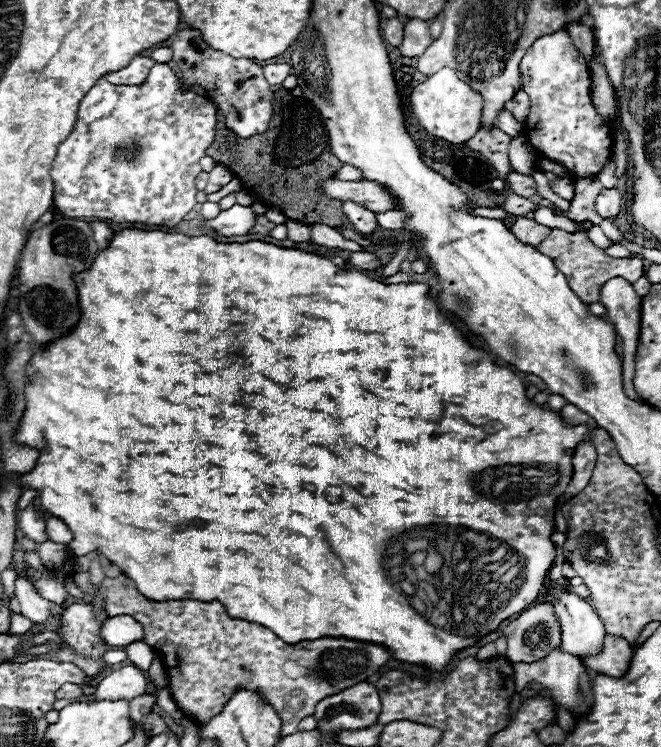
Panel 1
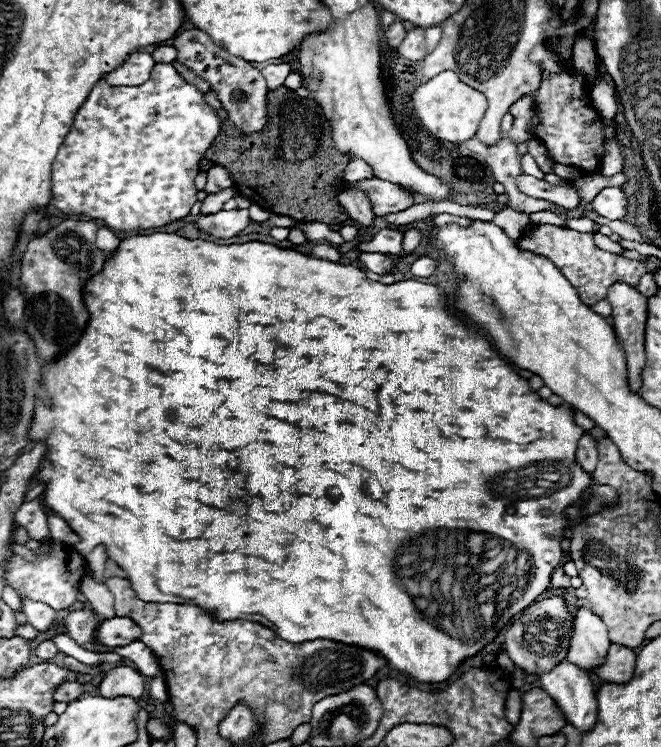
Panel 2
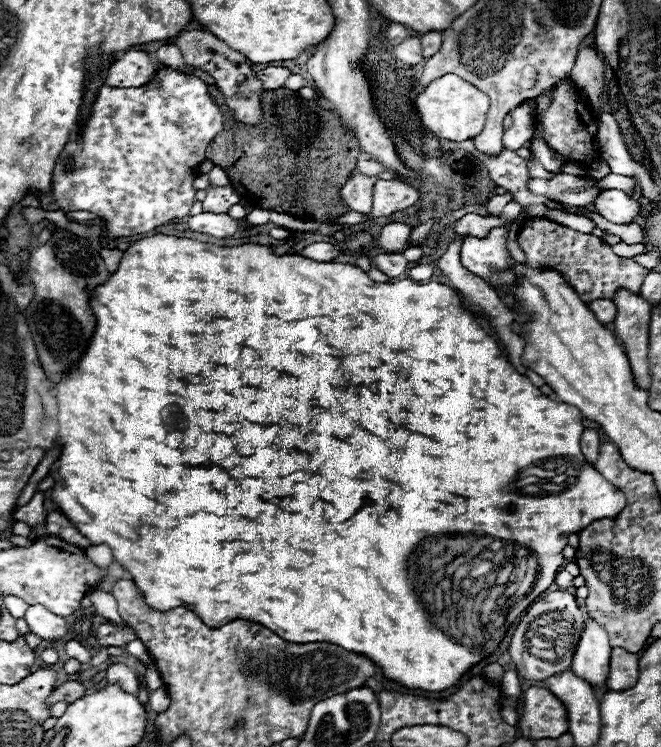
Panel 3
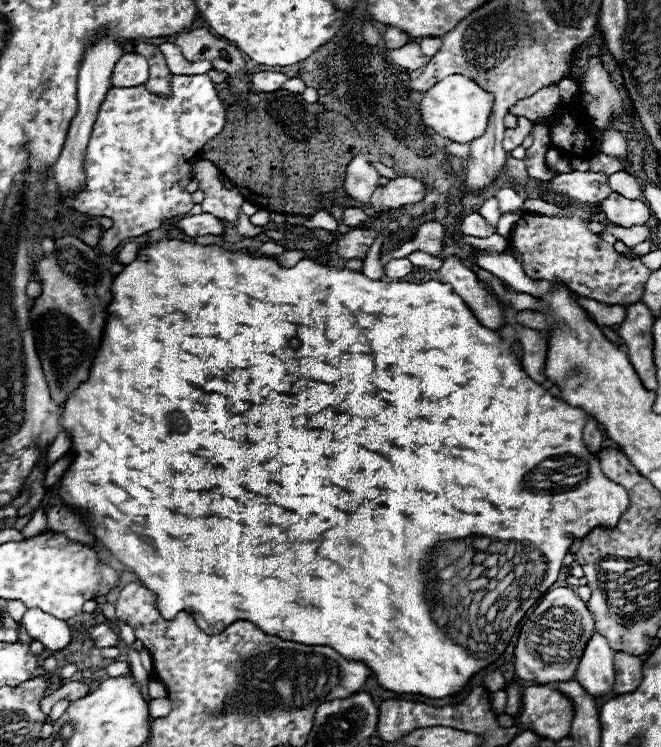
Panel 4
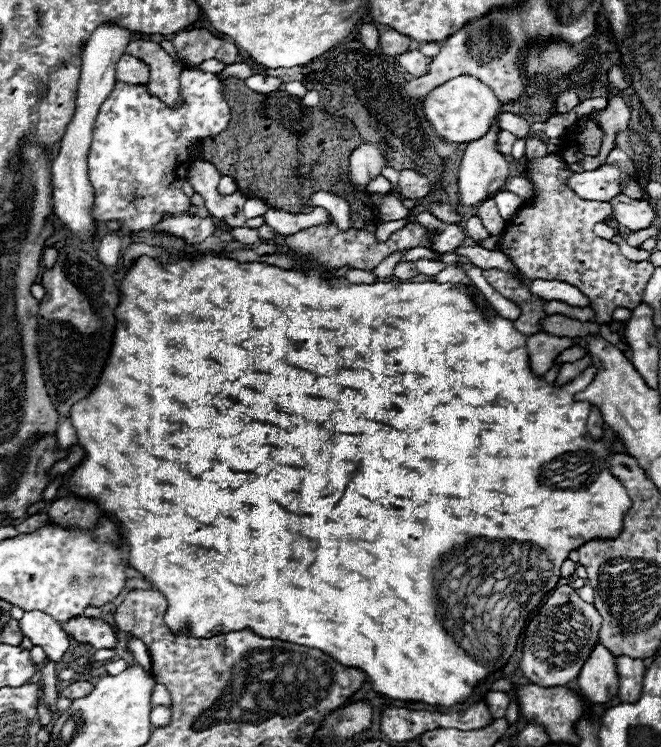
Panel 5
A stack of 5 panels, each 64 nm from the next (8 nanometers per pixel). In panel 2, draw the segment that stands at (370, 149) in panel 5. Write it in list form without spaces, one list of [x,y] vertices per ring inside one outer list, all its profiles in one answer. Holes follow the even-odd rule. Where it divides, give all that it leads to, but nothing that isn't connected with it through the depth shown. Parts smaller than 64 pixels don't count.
[[[348,190],[344,194],[338,194],[338,202],[340,202],[340,206],[344,206],[350,220],[354,220],[356,224],[362,224],[364,228],[374,226],[376,214],[372,212],[368,198],[364,198],[364,194],[360,194],[360,190]]]

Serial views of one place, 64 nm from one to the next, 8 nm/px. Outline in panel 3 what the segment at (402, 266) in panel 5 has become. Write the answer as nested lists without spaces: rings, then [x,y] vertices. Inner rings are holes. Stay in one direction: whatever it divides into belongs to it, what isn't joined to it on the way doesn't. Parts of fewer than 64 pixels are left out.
[[[376,254],[370,258],[370,262],[386,276],[400,276],[408,266],[408,260],[404,260],[400,254]]]

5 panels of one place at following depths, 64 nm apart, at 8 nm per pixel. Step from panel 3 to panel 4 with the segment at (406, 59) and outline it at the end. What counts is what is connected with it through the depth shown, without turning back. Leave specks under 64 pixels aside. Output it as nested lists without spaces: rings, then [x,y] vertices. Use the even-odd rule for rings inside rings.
[[[410,40],[402,48],[392,50],[392,62],[400,64],[400,66],[404,66],[408,70],[416,70],[416,68],[422,68],[428,62],[428,58],[420,52],[420,44]]]

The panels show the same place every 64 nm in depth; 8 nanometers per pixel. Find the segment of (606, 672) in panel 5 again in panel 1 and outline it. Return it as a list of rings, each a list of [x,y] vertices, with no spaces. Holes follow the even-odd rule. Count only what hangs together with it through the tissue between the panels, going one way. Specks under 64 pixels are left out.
[[[548,580],[548,584],[550,584],[550,590],[548,590],[550,598],[548,598],[548,600],[552,602],[556,620],[558,620],[558,624],[560,624],[564,650],[568,650],[570,654],[576,654],[580,660],[582,660],[586,654],[598,654],[606,630],[604,630],[602,620],[600,620],[598,614],[594,612],[594,608],[592,608],[584,598],[580,598],[578,594],[574,594],[574,590],[572,590],[570,584],[560,584],[558,580]]]

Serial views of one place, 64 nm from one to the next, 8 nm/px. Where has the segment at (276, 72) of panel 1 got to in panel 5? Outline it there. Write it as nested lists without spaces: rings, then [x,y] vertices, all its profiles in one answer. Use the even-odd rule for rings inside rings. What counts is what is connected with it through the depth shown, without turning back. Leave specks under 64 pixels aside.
[[[254,74],[250,78],[244,80],[246,86],[254,92],[260,92],[260,94],[268,94],[272,90],[278,90],[282,86],[282,78],[278,76],[266,76],[266,74]]]

